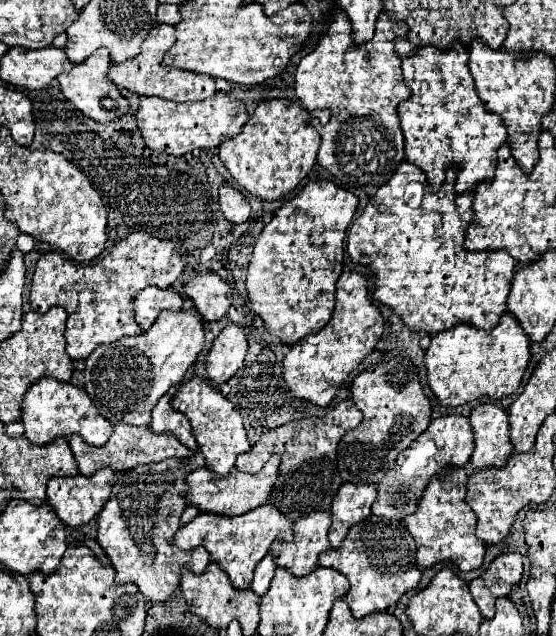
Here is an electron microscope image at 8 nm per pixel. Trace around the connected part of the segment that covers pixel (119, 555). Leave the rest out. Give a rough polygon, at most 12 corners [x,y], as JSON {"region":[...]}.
{"region":[[148,464],[116,474],[98,544],[116,584],[172,598],[204,548],[174,546],[186,474]]}

